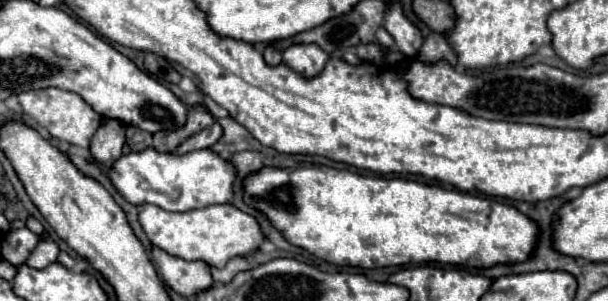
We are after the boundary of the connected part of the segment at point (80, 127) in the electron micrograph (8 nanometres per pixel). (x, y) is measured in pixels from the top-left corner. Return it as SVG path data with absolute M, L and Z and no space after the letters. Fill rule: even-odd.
M58 87L24 91L18 95L18 103L22 105L24 115L28 115L36 127L46 129L54 139L60 139L78 147L90 147L90 139L96 133L98 125L102 123L102 117L90 105L86 105L82 97Z

